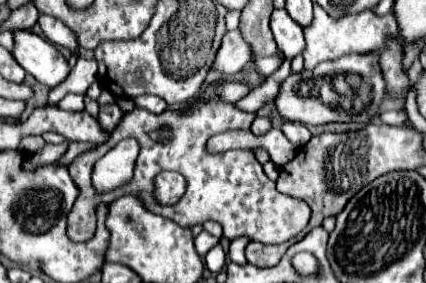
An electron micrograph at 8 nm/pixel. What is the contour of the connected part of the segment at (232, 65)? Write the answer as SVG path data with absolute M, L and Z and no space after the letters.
M234 27L226 29L224 37L222 37L222 45L216 53L216 61L212 65L212 71L220 71L222 75L234 75L238 73L248 61L252 61L250 55L250 47L248 43L242 39L240 31Z

